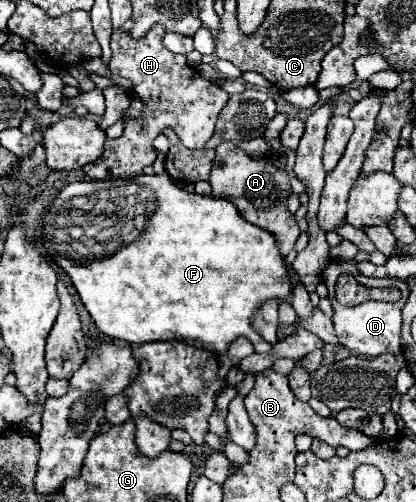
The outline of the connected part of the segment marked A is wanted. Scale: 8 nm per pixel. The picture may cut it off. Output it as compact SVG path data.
M223 141L217 147L217 155L215 155L215 161L211 167L211 175L209 175L209 183L213 187L213 195L225 197L231 203L235 203L239 213L249 223L275 233L283 255L287 255L295 247L295 241L301 235L301 229L297 225L295 213L291 213L287 209L287 197L291 195L289 173L285 169L279 169L273 163L273 155L267 155L263 159L253 159L243 149L239 149L235 143Z

